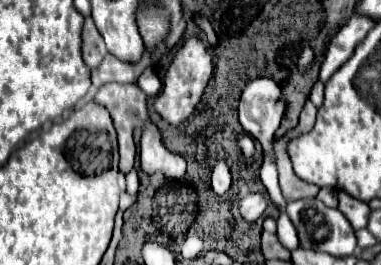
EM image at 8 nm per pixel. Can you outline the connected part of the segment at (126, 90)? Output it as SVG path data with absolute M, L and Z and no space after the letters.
M115 85L115 89L103 87L95 101L99 105L105 105L115 121L121 155L119 169L123 175L127 175L133 169L137 155L133 131L135 127L143 125L143 121L147 121L147 95L135 85Z

